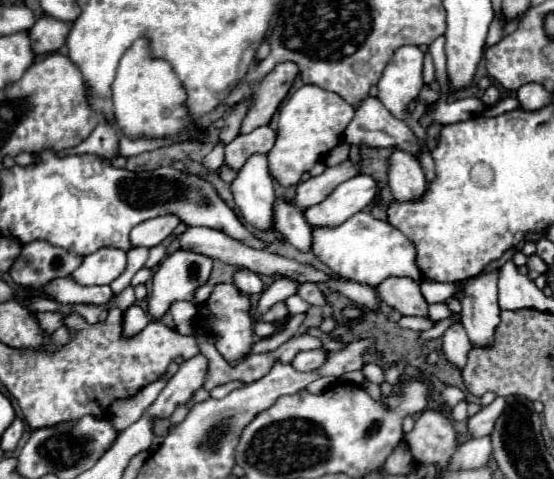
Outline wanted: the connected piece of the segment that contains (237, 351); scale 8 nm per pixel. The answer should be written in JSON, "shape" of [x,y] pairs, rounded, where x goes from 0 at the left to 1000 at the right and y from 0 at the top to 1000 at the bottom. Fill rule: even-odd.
{"shape":[[[394,593],[372,635],[394,660],[394,668],[383,672],[383,697],[394,701],[390,731],[404,743],[408,756],[422,756],[422,752],[444,747],[451,739],[451,731],[455,731],[455,718],[458,718],[458,693],[455,693],[458,660],[455,660],[451,622],[433,614],[433,605],[426,605],[422,593]]]}

